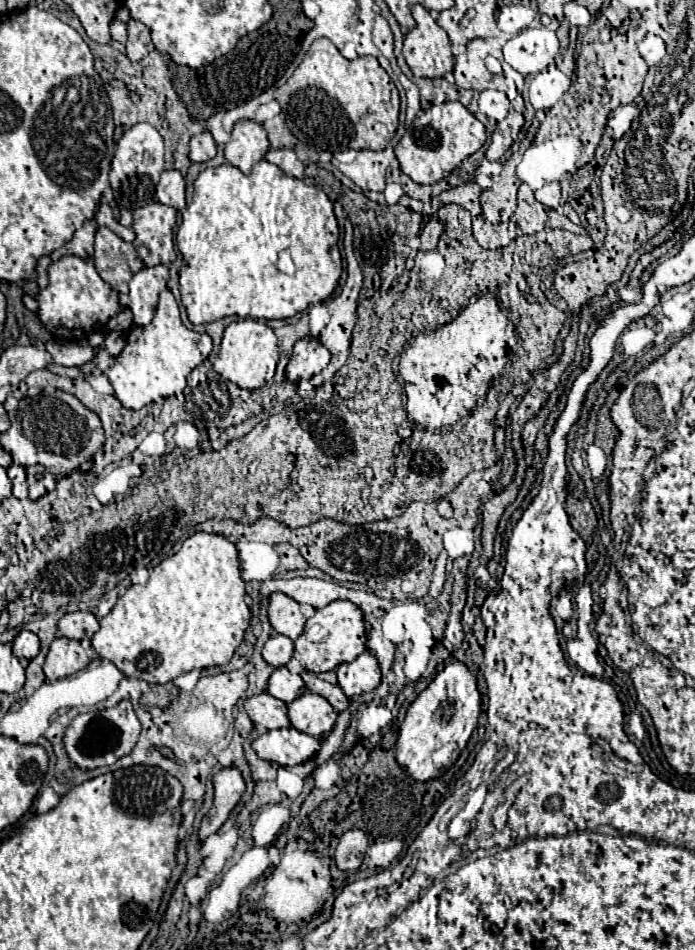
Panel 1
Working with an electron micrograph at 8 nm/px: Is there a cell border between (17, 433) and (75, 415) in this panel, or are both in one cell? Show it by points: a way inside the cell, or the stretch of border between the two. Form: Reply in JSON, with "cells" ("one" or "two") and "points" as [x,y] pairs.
{"cells":"one","points":[[20,415]]}

